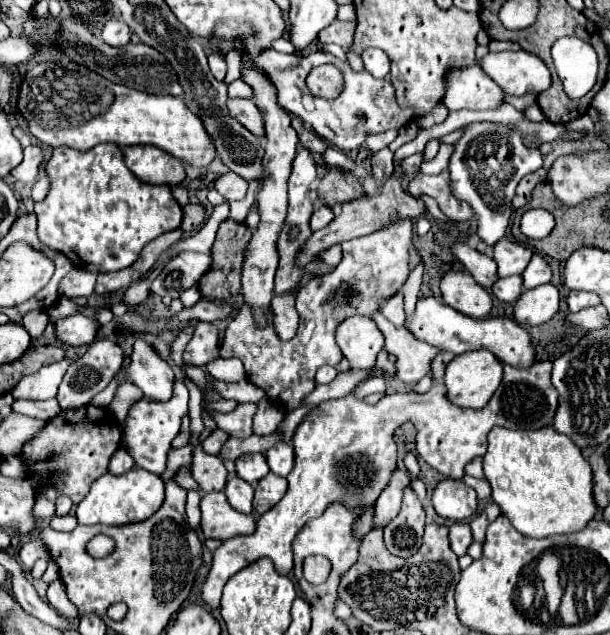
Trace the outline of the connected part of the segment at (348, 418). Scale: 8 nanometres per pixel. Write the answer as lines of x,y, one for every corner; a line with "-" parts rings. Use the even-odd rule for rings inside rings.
537,361
529,371
505,367
501,387
483,409
459,409
459,405
451,405
451,401
447,401
445,385
433,385
423,395
385,395
375,405
367,405
363,399
355,399
353,395
321,403
305,417
291,439
295,447
295,467
287,475
289,489
285,497
271,511
259,517
255,533
227,539
213,551
213,565
201,589
203,603
211,609
219,609
221,589
227,579
263,557
273,561
279,575
289,575
293,569
291,543
295,535
309,519
319,517
331,503
343,503
351,511
371,509
381,491
387,487
391,473
397,469
397,447
393,441
397,423
410,421
414,424
418,453
433,469
445,477
463,479
465,465
471,459
485,455
487,433
495,425
509,429
541,429
551,425
555,411
557,389
551,385
551,361

